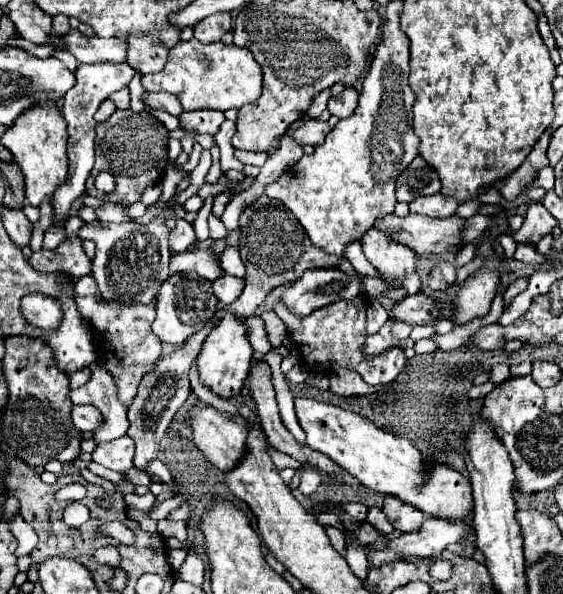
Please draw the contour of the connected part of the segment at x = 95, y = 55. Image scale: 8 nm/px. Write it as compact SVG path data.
M70 30L64 36L66 42L66 50L78 60L78 62L124 62L126 60L126 50L128 46L124 46L124 40L120 38L86 38L82 36L78 30Z

